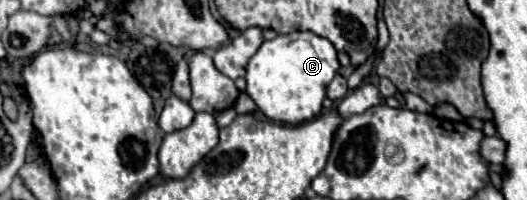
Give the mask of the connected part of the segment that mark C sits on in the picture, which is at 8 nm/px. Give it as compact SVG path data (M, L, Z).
M293 31L277 35L271 41L263 41L257 53L247 63L247 87L245 93L255 101L259 111L281 123L311 121L321 113L325 99L325 87L339 73L337 51L325 37L311 31Z

